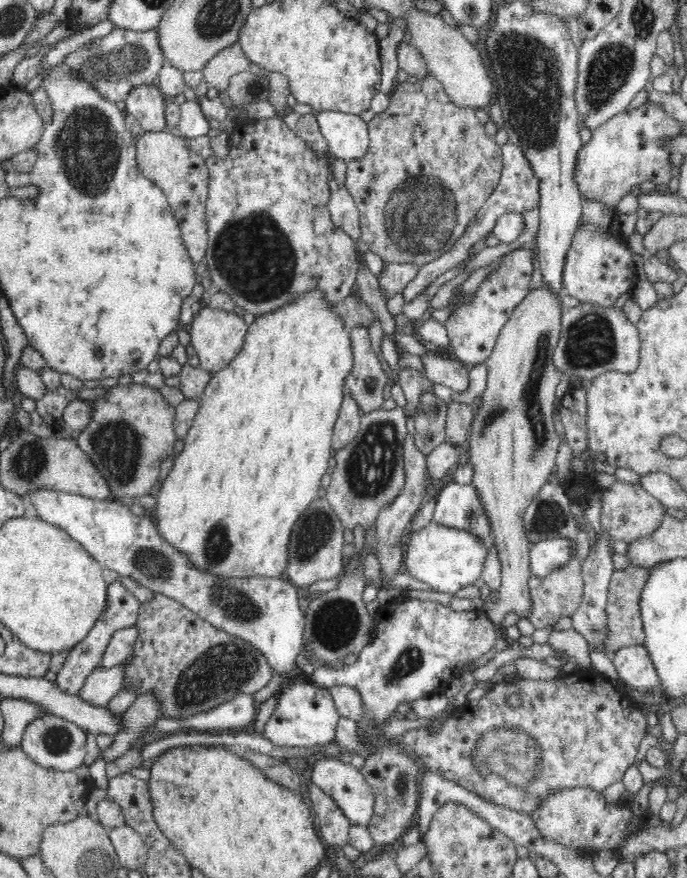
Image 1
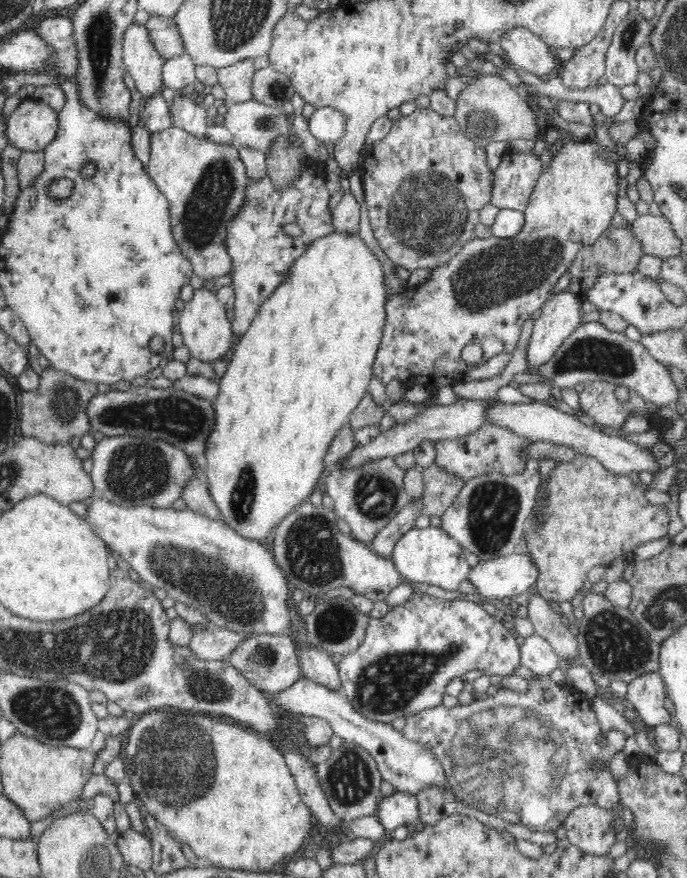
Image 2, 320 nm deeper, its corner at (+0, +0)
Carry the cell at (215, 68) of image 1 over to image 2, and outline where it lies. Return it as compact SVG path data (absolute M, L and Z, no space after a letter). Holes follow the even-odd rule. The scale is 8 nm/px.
M252 59L240 60L230 66L217 69L218 84L225 90L228 103L245 103L252 99L252 76L256 68Z

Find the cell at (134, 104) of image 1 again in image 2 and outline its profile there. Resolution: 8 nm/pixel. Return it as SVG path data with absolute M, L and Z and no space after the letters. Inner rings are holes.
M132 23L125 30L123 61L143 99L160 94L164 88L162 69L165 60L154 50L146 25Z

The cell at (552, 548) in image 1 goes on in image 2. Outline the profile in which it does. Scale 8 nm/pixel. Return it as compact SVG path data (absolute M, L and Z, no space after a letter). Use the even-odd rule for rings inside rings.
M512 553L508 556L498 556L487 561L481 561L478 565L471 568L467 579L476 588L477 594L481 594L485 599L488 598L508 598L517 594L527 592L531 586L534 586L538 578L538 569L533 563L531 553L516 554Z

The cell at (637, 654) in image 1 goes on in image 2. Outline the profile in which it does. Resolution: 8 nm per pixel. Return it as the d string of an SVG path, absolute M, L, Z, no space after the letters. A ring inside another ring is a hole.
M656 672L644 673L628 683L626 703L638 713L639 721L646 726L658 726L668 722L671 708L663 679Z

